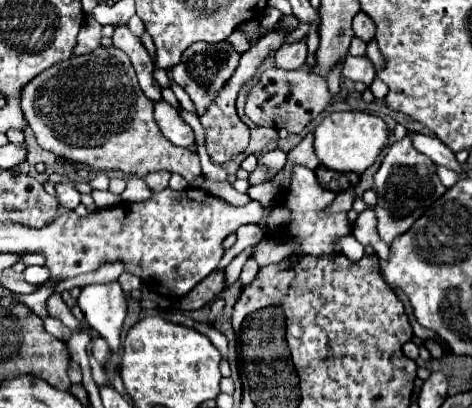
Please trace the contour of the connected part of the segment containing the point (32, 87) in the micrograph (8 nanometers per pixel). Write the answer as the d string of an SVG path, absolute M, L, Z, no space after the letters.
M98 47L92 53L56 63L48 71L36 75L36 79L22 89L22 111L42 149L52 151L56 157L88 165L96 173L122 173L126 179L126 191L122 193L124 201L136 203L152 197L152 191L144 181L152 171L166 169L170 173L180 173L188 183L202 173L200 159L194 151L176 147L162 135L152 115L152 101L148 101L144 91L140 91L136 71L132 71L128 55L116 47Z

